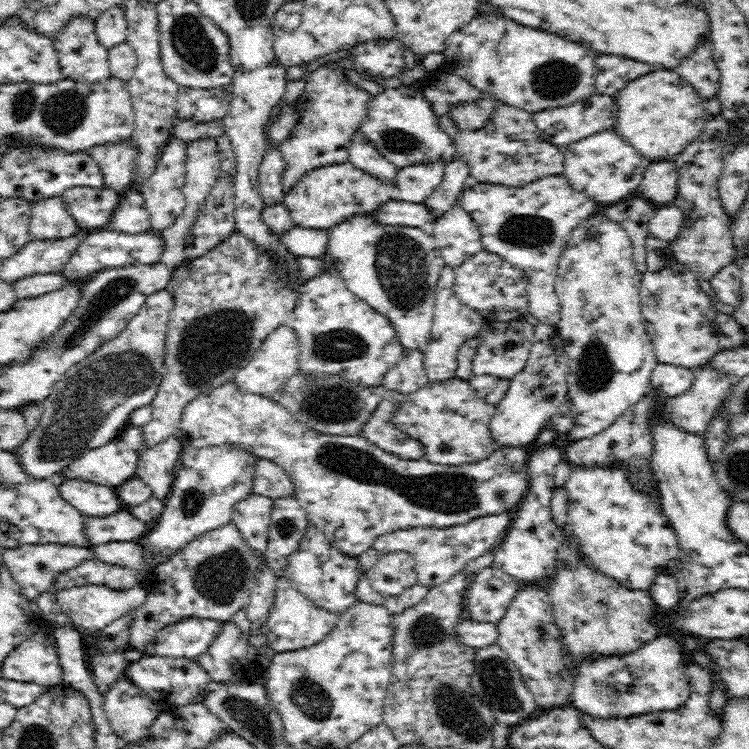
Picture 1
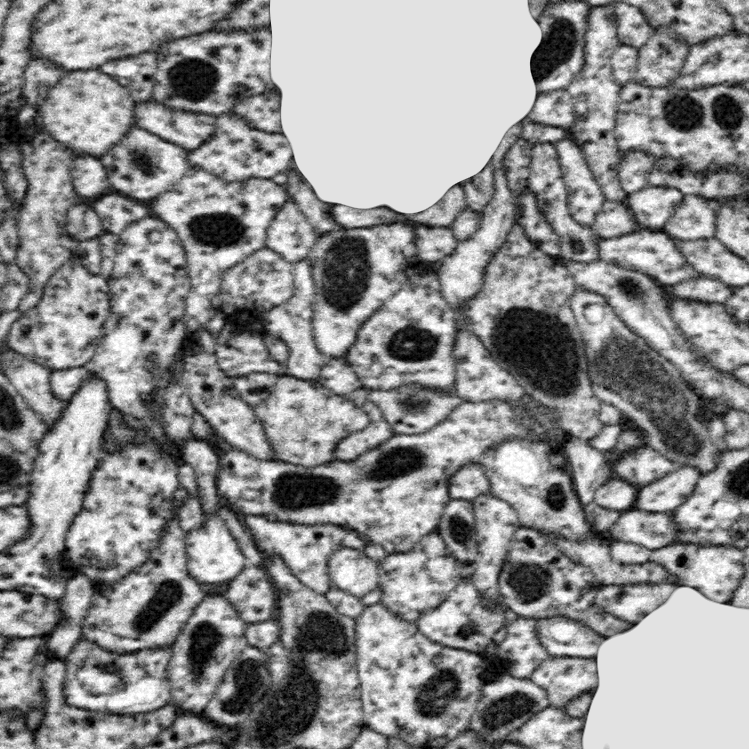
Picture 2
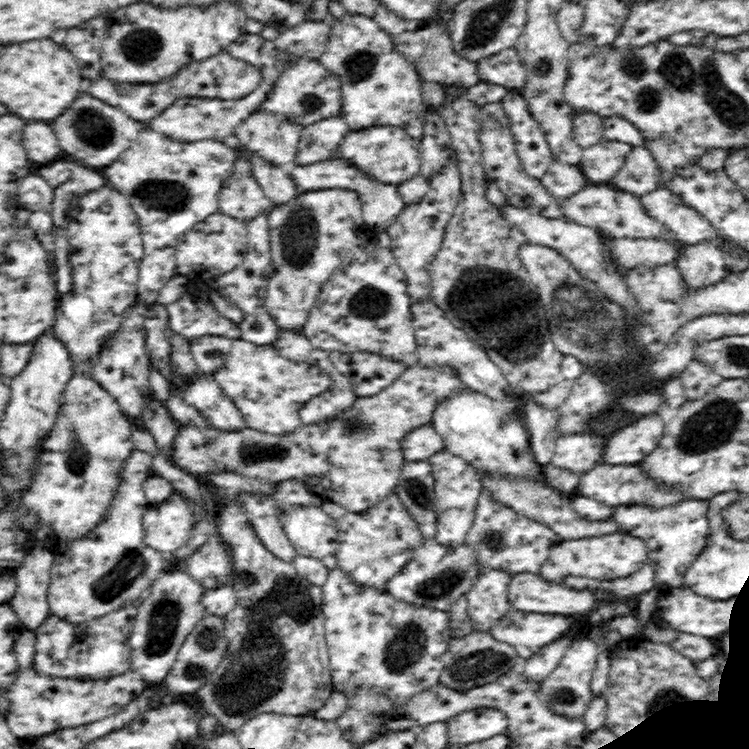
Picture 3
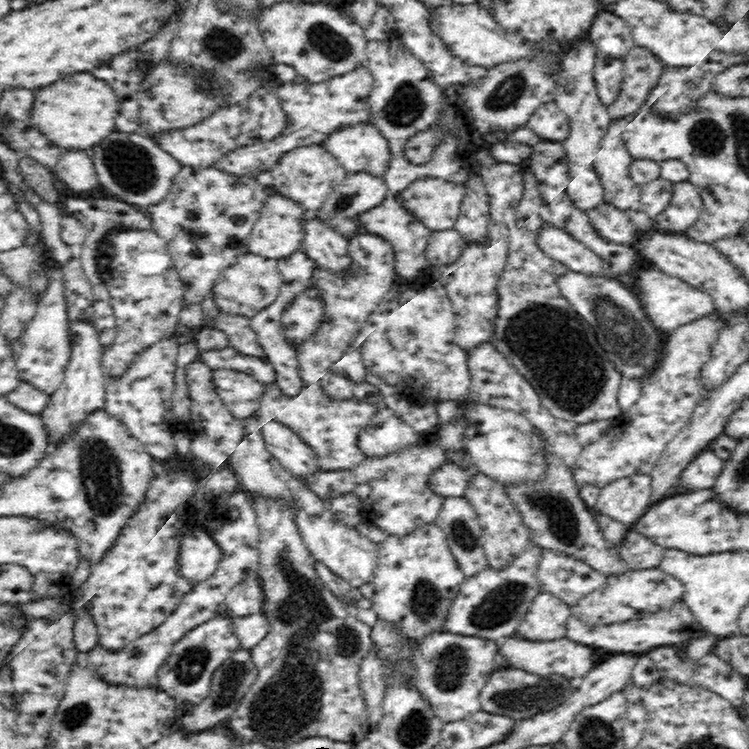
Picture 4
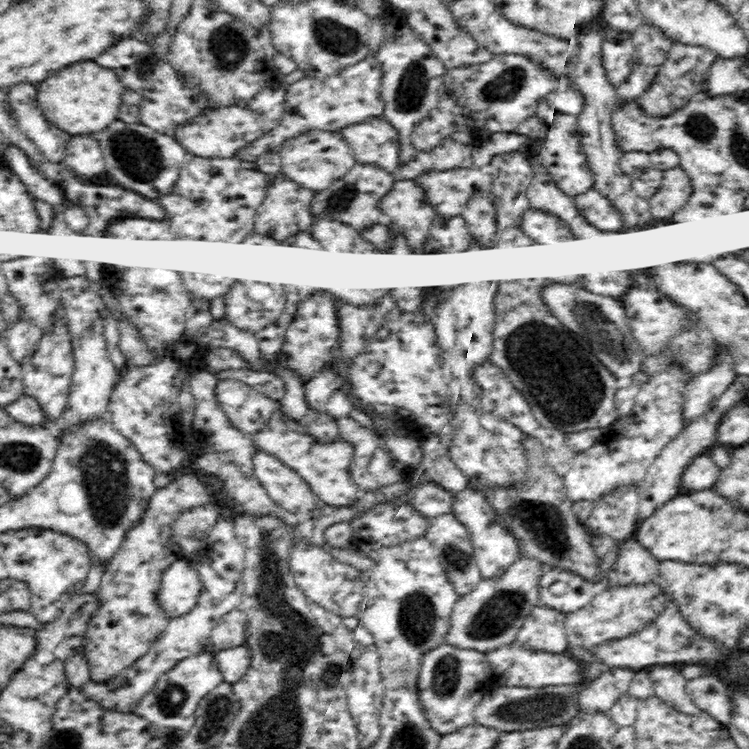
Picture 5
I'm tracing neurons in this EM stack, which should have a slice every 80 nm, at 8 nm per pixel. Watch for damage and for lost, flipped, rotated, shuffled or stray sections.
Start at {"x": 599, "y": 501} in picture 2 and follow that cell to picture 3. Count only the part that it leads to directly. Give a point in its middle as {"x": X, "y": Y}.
{"x": 577, "y": 454}

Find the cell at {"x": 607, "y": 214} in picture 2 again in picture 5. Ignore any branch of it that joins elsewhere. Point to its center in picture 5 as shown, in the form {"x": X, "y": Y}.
{"x": 594, "y": 207}

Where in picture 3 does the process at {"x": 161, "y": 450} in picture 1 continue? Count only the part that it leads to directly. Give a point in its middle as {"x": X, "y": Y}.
{"x": 542, "y": 423}

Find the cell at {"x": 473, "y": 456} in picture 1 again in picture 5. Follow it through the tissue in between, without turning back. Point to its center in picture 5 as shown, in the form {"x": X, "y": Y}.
{"x": 325, "y": 465}

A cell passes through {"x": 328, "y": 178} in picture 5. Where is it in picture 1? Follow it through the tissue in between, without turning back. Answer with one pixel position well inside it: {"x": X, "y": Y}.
{"x": 415, "y": 183}

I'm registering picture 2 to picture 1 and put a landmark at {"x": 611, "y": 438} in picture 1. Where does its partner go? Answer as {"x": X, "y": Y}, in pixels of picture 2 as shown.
{"x": 137, "y": 438}

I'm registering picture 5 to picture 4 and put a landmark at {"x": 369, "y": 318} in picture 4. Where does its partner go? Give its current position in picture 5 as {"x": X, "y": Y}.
{"x": 377, "y": 335}

